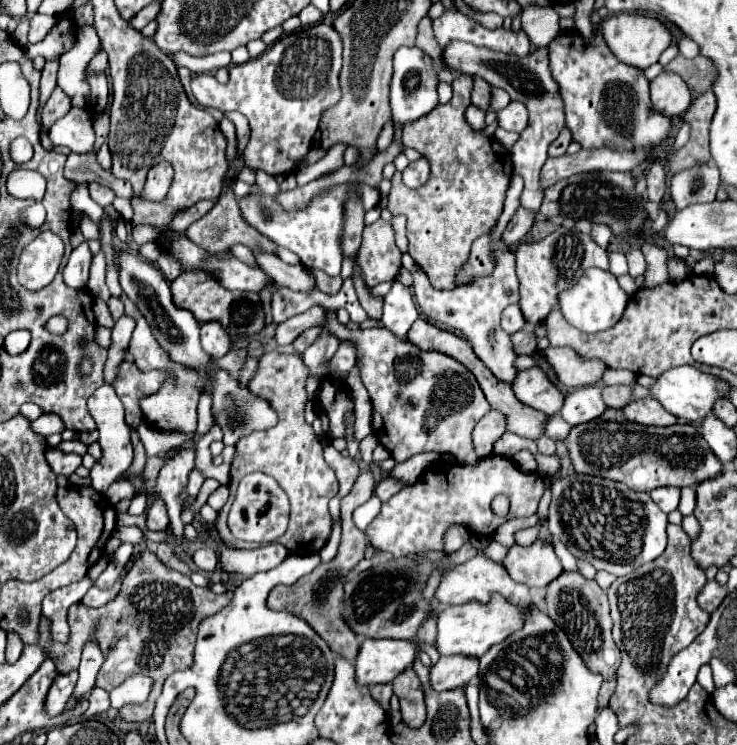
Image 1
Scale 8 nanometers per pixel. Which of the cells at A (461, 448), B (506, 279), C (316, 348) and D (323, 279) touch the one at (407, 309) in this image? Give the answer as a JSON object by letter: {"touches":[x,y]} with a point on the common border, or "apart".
{"A":{"touches":[395,333]},"B":{"touches":[415,301]},"C":"apart","D":"apart"}

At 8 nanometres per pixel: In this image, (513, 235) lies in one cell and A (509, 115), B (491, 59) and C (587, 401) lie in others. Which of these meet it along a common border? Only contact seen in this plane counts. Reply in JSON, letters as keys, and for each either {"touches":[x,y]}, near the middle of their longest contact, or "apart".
{"A":"apart","B":{"touches":[528,210]},"C":"apart"}

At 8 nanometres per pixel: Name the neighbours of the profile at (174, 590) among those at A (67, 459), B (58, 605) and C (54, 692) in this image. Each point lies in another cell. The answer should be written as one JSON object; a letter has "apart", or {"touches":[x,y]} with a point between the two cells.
{"A":"apart","B":{"touches":[67,619]},"C":{"touches":[68,672]}}

